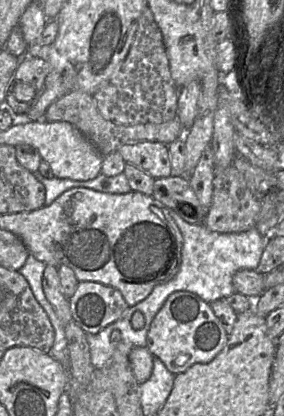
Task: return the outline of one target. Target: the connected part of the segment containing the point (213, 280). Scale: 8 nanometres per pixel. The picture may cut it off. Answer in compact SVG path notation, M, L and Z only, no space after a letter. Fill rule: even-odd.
M170 210L169 213L183 238L181 263L178 272L168 282L157 285L143 301L135 306L128 307L123 315L114 323L108 325L98 333L86 333L91 363L94 368L102 368L113 356L115 344L112 343L110 335L114 330L121 333L121 341L126 346L130 346L130 351L134 347L145 348L147 333L151 323L172 293L188 291L194 293L207 303L224 299L235 292L232 279L237 271L243 269L256 270L259 265L266 245L266 238L256 228L241 233L217 233L210 231L204 224L192 225L186 222L173 210ZM135 312L142 313L144 317L144 326L140 330L135 330L131 326L131 317Z

